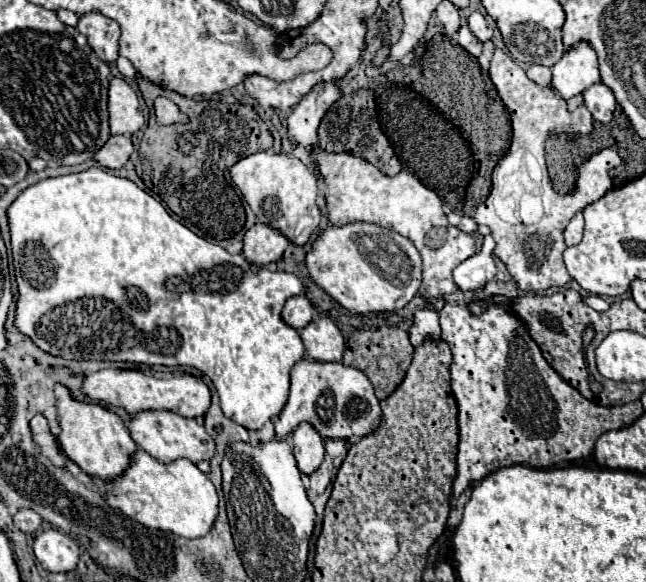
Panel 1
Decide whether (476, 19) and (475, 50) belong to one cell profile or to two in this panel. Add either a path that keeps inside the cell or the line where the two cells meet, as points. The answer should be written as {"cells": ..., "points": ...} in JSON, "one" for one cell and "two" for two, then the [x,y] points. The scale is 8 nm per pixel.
{"cells":"two","points":[[467,21],[467,25],[470,27],[470,30],[474,33],[474,36],[476,36],[476,38],[478,38],[478,40],[482,43]]}

